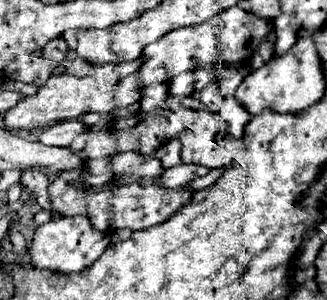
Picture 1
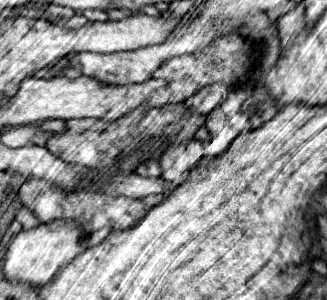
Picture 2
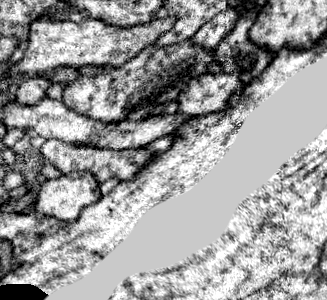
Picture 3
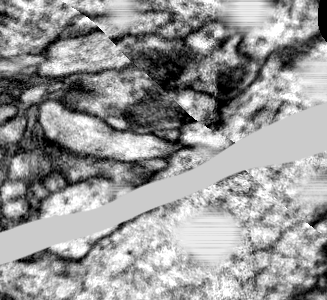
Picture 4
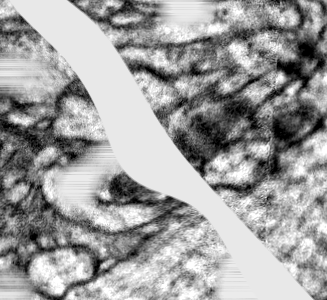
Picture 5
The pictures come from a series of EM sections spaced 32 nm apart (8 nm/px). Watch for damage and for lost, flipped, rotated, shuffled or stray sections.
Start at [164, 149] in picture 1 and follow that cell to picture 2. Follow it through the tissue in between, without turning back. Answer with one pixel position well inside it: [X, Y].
[153, 169]

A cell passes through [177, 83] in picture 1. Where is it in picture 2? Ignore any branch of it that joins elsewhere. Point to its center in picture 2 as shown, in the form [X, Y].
[209, 99]

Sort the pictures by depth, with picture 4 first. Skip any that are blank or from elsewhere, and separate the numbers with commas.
4, 5, 3, 2, 1

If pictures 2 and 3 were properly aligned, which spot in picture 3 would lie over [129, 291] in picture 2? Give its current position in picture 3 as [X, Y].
[166, 297]

